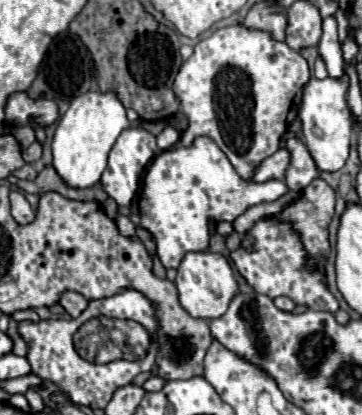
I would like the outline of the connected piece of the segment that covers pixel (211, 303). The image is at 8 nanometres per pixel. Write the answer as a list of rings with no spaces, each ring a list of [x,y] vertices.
[[[188,252],[182,258],[182,262],[180,262],[176,272],[178,272],[178,276],[176,276],[174,284],[178,288],[180,304],[194,318],[214,320],[214,318],[222,316],[226,312],[230,300],[238,292],[238,284],[236,284],[236,278],[232,274],[232,268],[230,268],[228,260],[222,254],[214,254],[214,252]]]

